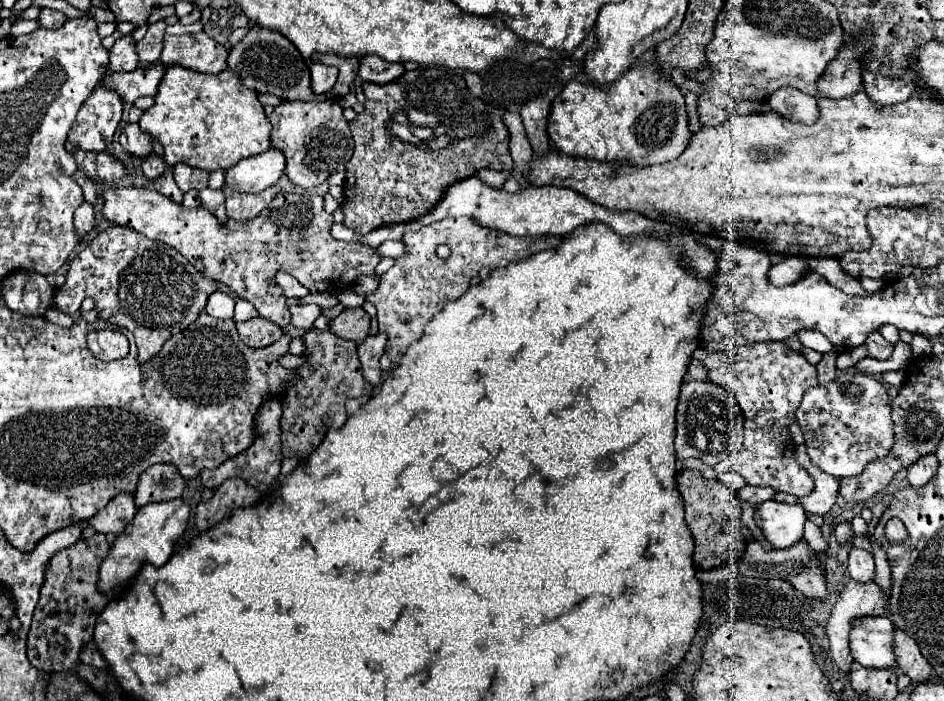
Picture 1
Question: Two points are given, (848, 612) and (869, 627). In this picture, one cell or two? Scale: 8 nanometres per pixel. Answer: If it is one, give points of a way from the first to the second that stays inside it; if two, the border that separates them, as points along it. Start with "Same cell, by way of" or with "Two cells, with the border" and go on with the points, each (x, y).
Two cells, with the border (854, 662), (854, 658), (851, 654), (849, 638), (853, 624), (856, 621), (859, 621), (861, 618), (884, 616), (888, 614)

